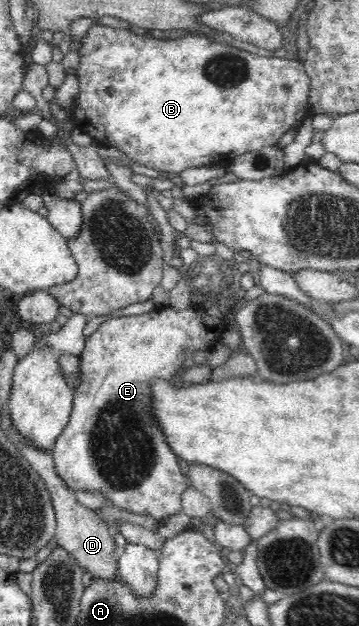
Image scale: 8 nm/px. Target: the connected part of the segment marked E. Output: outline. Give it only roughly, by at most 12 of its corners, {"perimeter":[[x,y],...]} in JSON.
{"perimeter":[[194,304],[112,317],[51,451],[74,492],[158,522],[189,489],[150,380],[228,317]]}

